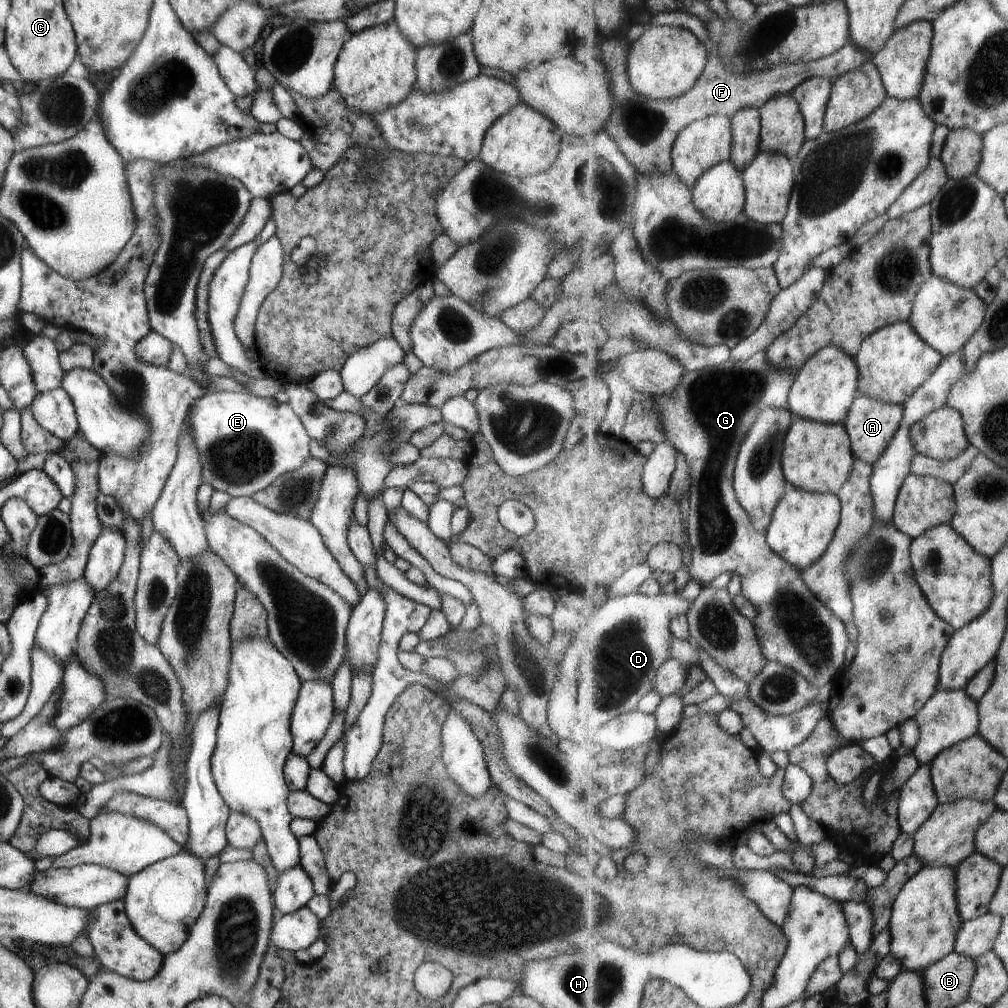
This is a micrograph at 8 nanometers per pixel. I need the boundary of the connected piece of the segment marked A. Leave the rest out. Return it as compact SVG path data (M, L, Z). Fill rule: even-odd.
M861 393L854 400L847 420L844 422L852 440L854 457L867 464L874 465L886 452L895 433L900 429L904 408L901 405L886 403Z

